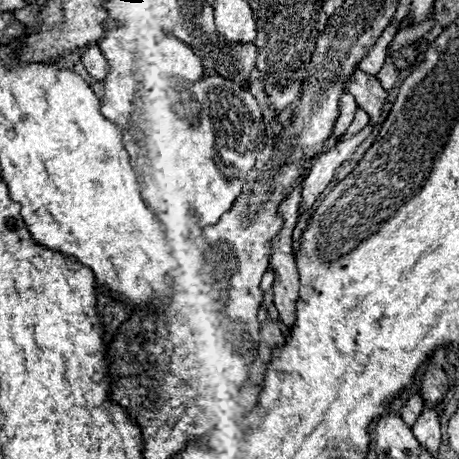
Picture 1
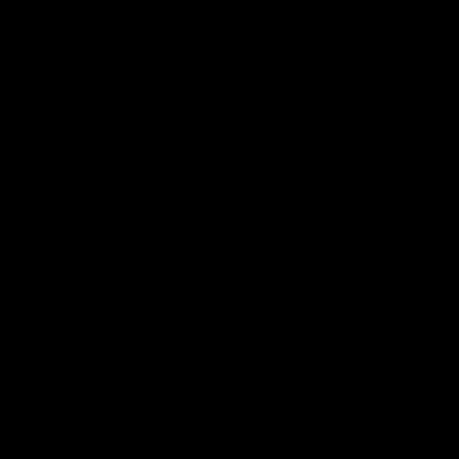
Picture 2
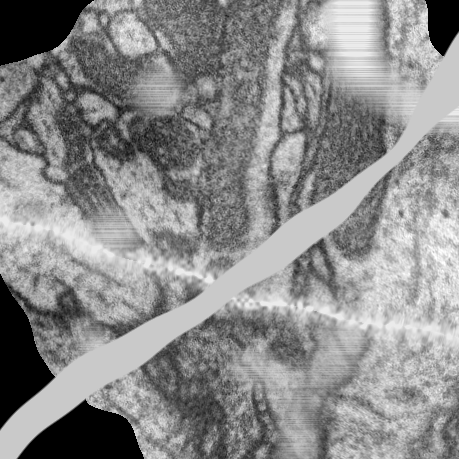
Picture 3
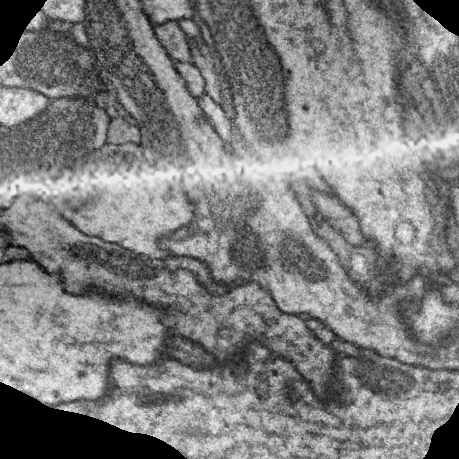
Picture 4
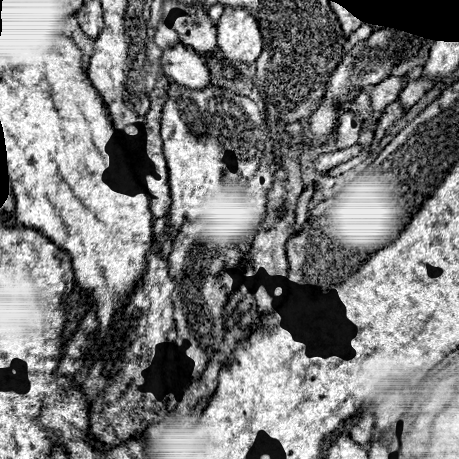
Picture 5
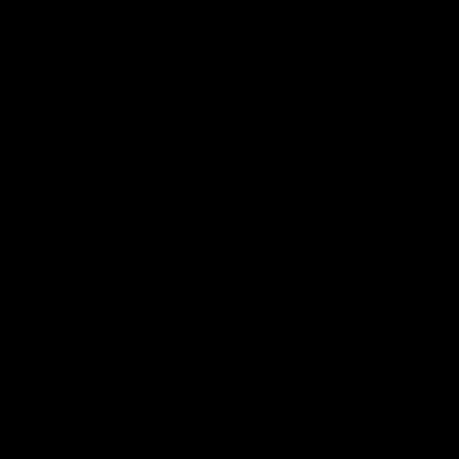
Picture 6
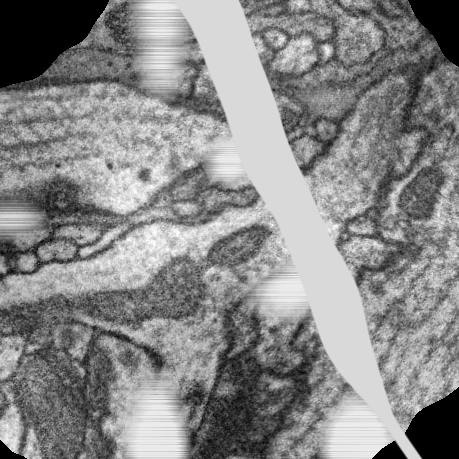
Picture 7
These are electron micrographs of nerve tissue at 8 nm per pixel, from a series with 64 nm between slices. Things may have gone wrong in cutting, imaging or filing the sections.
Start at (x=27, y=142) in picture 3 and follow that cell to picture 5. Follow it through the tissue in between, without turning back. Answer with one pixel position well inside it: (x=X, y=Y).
(x=90, y=17)

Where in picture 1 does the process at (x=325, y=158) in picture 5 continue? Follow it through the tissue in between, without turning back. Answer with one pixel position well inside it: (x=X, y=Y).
(x=361, y=119)

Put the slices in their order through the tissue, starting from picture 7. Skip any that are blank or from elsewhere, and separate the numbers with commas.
7, 4, 3, 1, 5

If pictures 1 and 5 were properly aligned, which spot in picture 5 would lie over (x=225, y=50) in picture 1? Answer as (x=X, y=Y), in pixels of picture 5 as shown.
(x=227, y=60)

